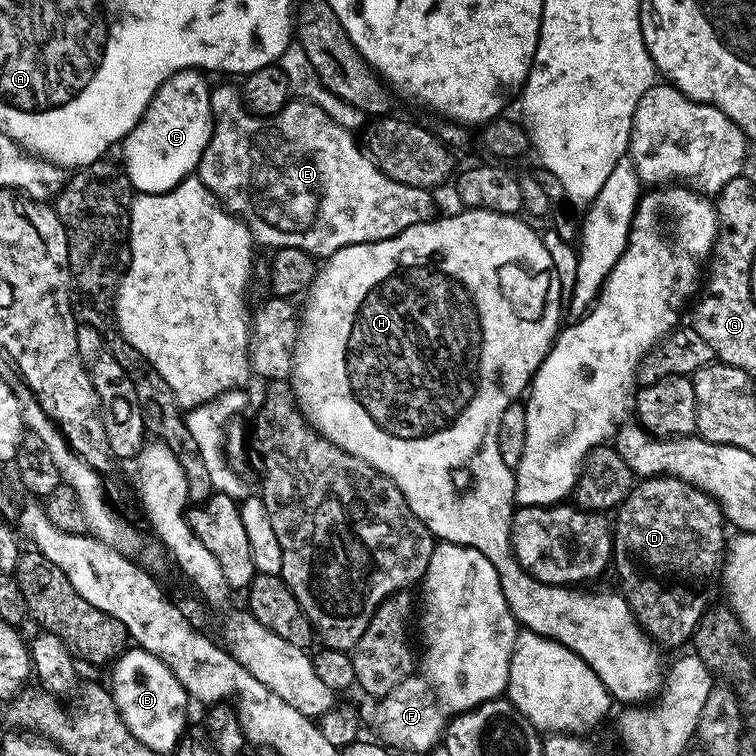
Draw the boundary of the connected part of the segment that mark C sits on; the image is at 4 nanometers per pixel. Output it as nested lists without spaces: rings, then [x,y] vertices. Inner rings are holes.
[[[185,68],[174,73],[167,82],[152,96],[152,101],[144,111],[144,117],[130,130],[130,134],[122,141],[124,160],[122,167],[128,174],[128,181],[132,183],[137,193],[169,192],[177,188],[188,176],[193,175],[200,167],[200,159],[208,144],[212,140],[214,127],[214,113],[212,111],[212,88],[208,84],[209,77],[203,71]]]

